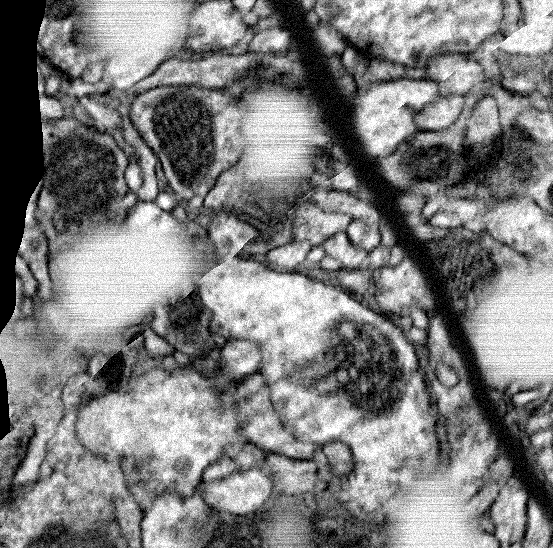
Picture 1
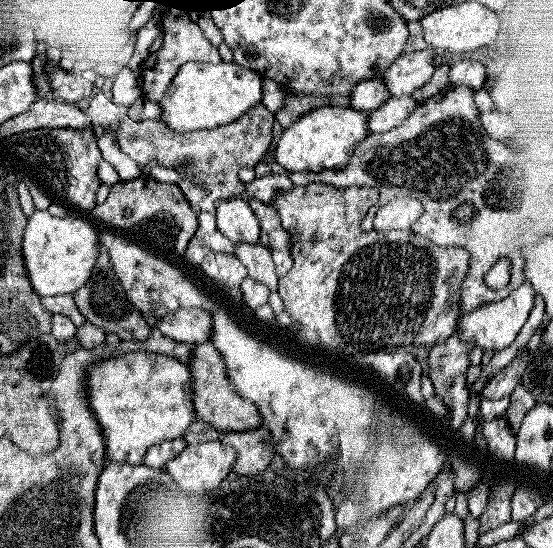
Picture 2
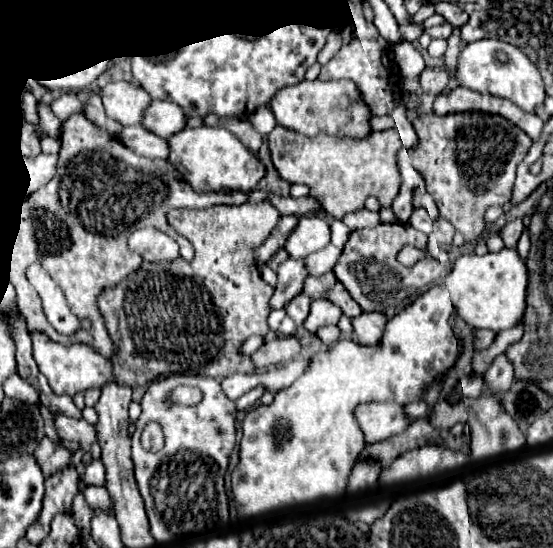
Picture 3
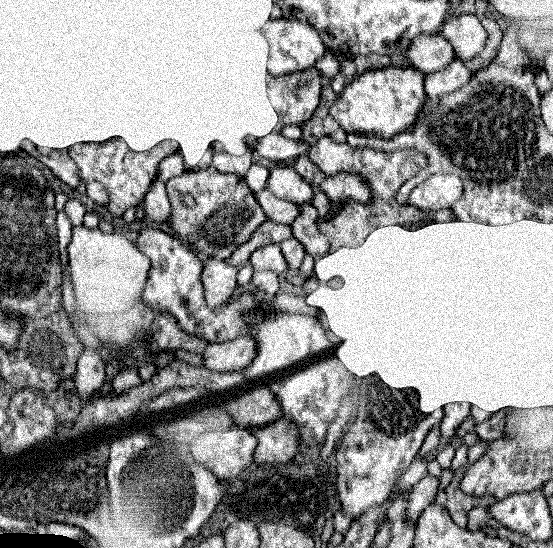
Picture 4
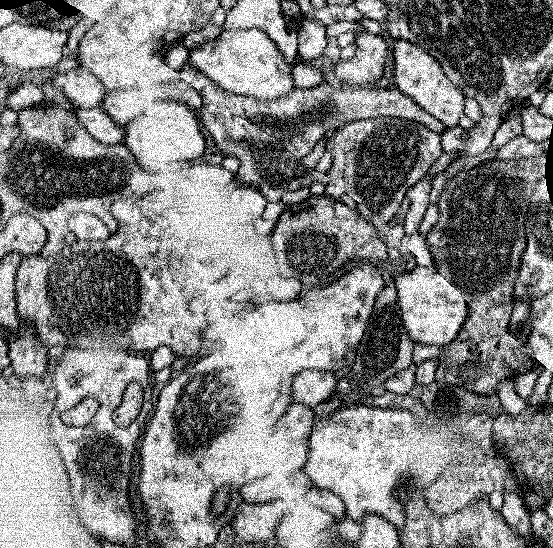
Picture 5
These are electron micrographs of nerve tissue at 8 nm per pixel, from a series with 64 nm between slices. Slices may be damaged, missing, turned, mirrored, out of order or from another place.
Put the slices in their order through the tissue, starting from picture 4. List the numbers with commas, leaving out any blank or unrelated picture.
4, 3, 2, 5, 1

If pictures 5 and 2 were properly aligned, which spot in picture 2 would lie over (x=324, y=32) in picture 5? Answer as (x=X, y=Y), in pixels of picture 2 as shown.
(x=116, y=75)

